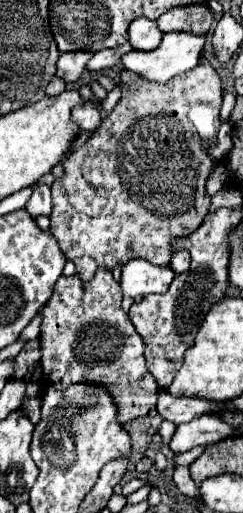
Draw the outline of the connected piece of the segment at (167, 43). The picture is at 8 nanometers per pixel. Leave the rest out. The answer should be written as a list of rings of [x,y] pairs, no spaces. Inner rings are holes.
[[[186,31],[164,33],[162,43],[156,49],[148,53],[130,51],[122,57],[122,63],[128,71],[134,71],[158,83],[166,83],[172,77],[198,65],[204,51],[204,43],[206,35]]]

